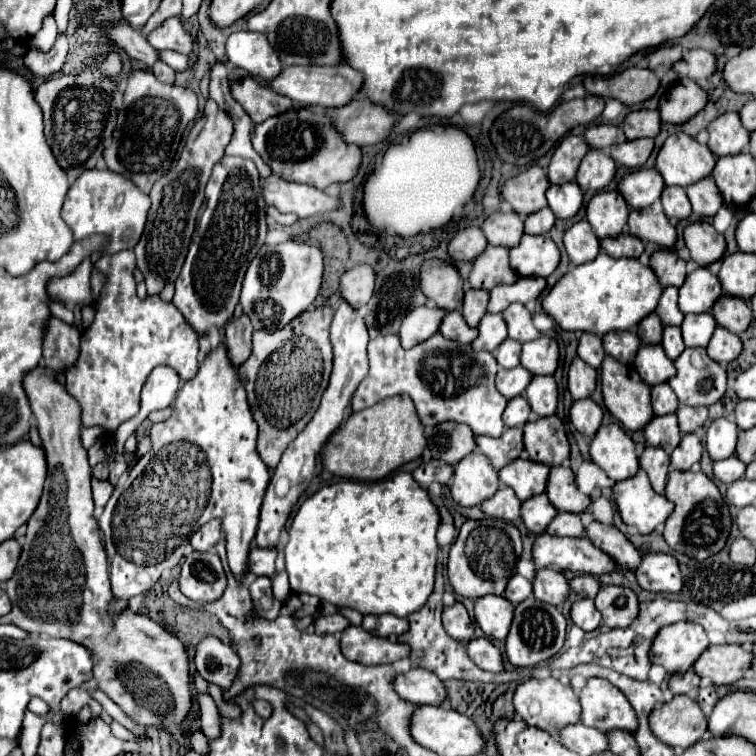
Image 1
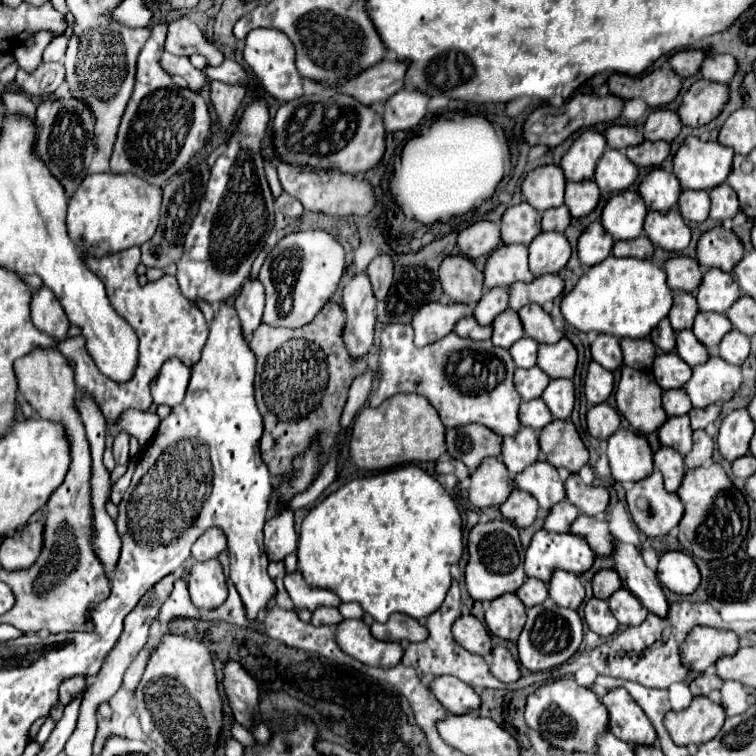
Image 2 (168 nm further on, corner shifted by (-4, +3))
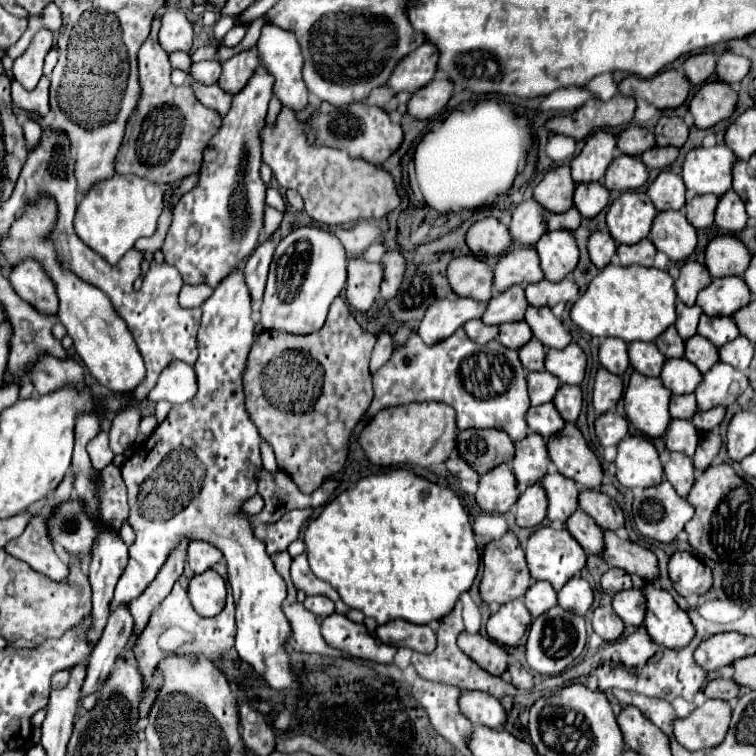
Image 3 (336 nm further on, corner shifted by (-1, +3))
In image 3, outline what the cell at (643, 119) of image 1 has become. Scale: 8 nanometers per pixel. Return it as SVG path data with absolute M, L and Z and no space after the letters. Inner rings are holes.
M662 116L654 128L656 134L656 142L658 146L684 146L684 142L688 140L688 126L684 124L682 118L670 118L670 116Z

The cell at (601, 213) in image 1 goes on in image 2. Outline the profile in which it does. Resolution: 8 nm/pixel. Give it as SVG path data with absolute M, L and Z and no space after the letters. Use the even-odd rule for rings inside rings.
M635 190L615 194L601 212L601 224L615 240L633 240L643 232L647 208Z

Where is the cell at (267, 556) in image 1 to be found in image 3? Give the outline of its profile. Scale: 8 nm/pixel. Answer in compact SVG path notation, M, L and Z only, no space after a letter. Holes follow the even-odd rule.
M302 508L302 510L290 510L286 512L276 524L260 524L254 526L252 532L258 540L264 542L266 552L274 554L274 552L282 552L288 548L290 542L294 542L304 526L304 522L312 516L314 508Z

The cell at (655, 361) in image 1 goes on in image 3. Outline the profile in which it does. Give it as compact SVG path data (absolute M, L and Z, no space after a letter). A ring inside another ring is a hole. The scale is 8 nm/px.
M672 358L666 360L660 378L674 394L692 394L702 380L702 372L686 358Z

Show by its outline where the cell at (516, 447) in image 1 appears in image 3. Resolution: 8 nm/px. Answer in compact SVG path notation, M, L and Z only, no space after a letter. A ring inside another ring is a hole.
M530 432L524 440L516 442L516 456L512 460L512 470L516 480L532 486L540 482L550 466L550 456L546 450L546 440L540 434Z

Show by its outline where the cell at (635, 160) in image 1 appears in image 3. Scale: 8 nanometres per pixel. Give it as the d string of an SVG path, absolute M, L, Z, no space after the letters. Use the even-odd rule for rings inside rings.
M652 148L652 150L646 150L640 160L644 160L644 164L648 168L658 168L658 170L664 170L668 168L672 162L676 162L678 158L678 148Z

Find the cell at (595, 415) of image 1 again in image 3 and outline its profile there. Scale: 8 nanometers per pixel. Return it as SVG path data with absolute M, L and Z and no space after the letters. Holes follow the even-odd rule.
M608 412L596 420L596 436L604 448L616 446L626 434L628 434L628 422L620 414Z

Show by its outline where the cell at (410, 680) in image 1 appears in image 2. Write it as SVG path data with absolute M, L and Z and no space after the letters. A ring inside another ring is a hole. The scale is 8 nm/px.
M439 676L429 682L429 690L449 710L449 714L475 712L481 704L475 690L451 676Z

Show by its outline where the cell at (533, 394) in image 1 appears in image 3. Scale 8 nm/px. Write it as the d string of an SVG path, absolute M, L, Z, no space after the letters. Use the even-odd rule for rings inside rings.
M562 384L560 392L554 396L554 404L556 404L558 412L562 414L562 418L566 422L574 424L580 410L582 410L582 390L580 390L580 386Z

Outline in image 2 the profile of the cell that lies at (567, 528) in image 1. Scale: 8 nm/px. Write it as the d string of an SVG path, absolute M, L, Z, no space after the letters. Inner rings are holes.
M579 514L569 530L585 538L597 556L603 556L603 554L607 556L613 552L613 538L609 534L605 518L593 518L587 514Z

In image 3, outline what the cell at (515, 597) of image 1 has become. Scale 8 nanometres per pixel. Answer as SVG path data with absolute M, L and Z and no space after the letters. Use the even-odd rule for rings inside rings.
M534 582L532 588L524 594L524 604L534 618L542 616L544 612L548 612L548 608L558 604L556 590L548 582Z

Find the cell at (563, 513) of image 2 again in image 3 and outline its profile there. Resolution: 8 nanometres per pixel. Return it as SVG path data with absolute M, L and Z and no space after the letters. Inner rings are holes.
M582 510L574 512L568 522L566 522L568 532L578 540L578 544L588 550L590 554L600 556L604 550L604 530L598 528L598 524L594 524L594 520L584 514Z

